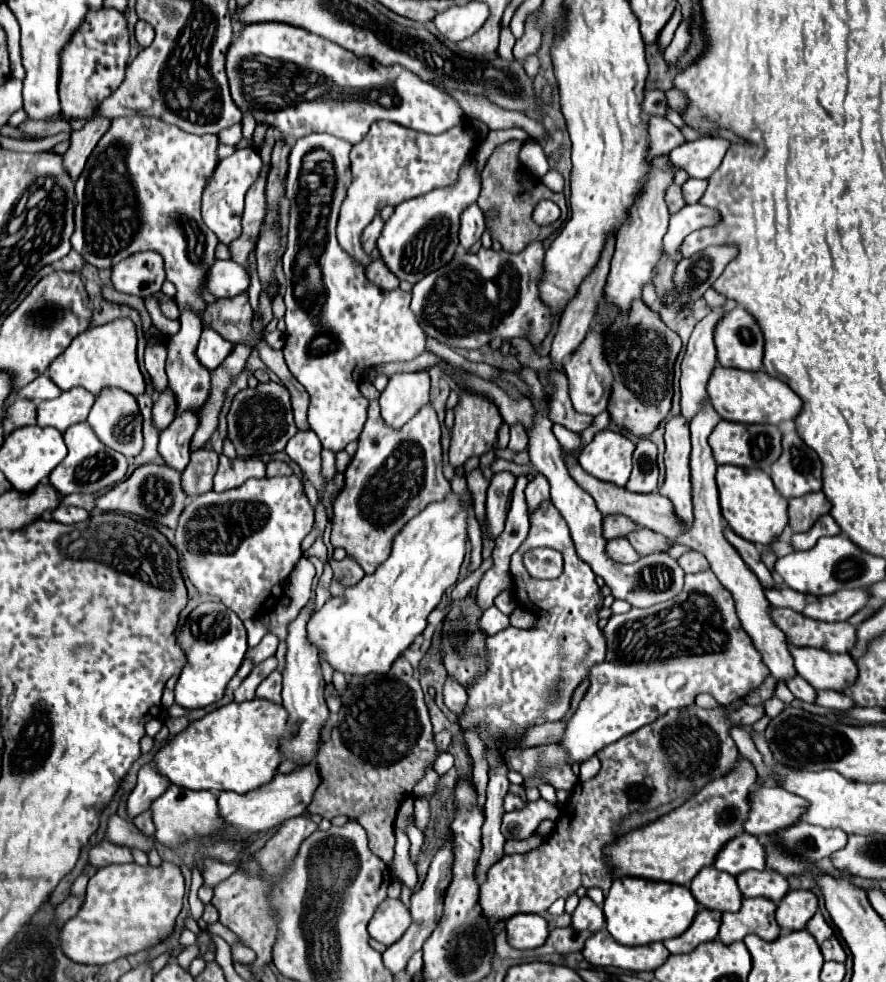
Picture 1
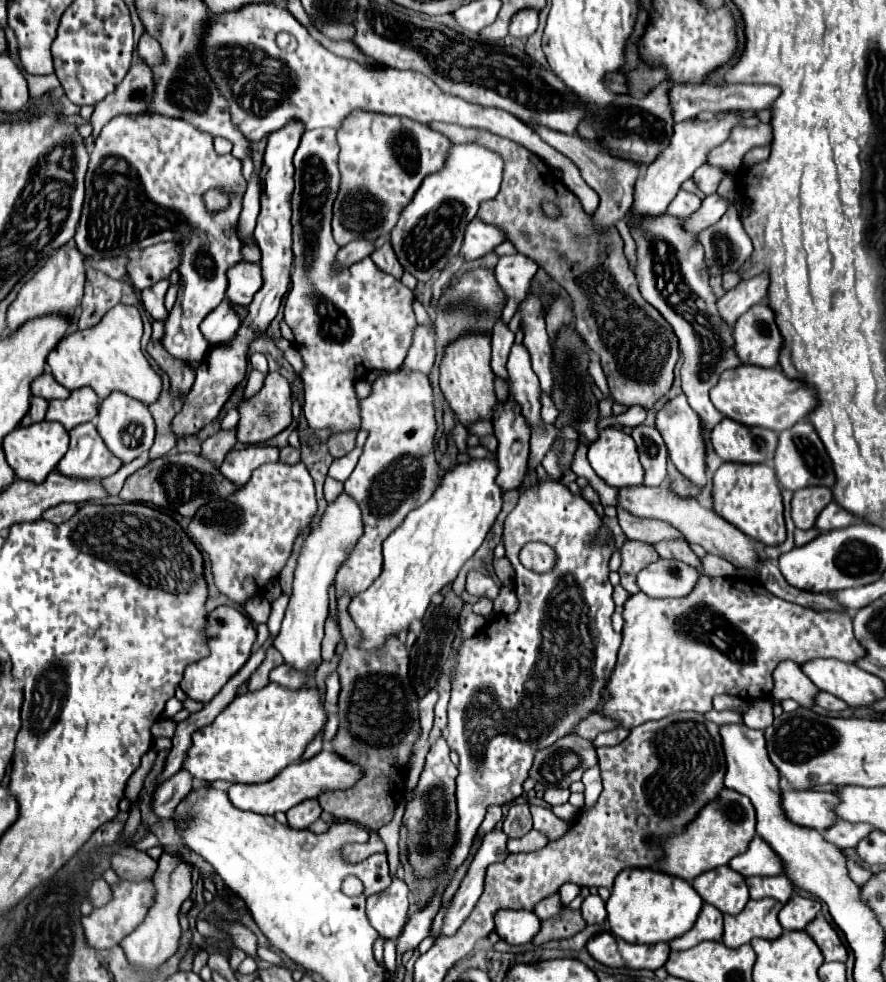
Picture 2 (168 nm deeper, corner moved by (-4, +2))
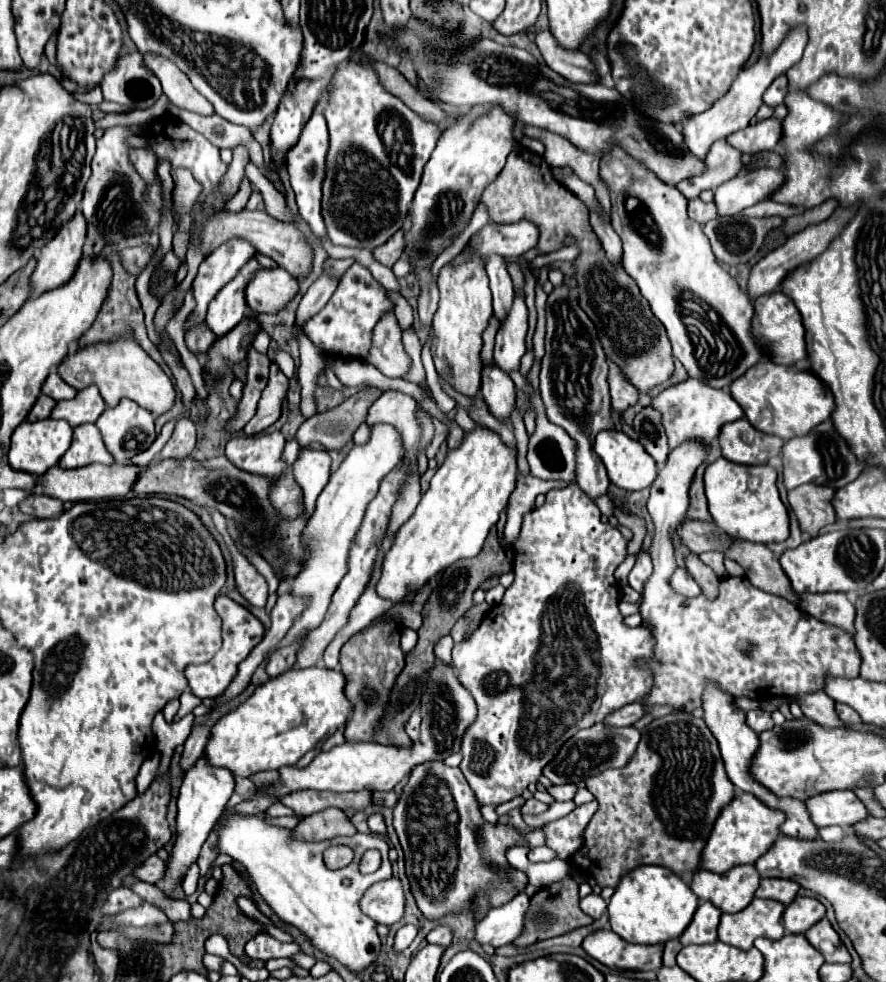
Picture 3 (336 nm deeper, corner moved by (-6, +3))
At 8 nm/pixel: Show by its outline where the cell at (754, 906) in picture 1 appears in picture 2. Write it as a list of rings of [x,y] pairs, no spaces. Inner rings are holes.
[[[771,898],[749,900],[743,912],[739,914],[725,914],[725,932],[723,944],[729,948],[739,948],[741,944],[749,944],[751,938],[779,938],[783,928],[777,920],[779,910],[783,908],[781,902]]]

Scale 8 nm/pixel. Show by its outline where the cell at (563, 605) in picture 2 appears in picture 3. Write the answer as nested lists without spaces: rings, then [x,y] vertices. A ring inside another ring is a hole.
[[[569,483],[563,489],[551,489],[545,495],[545,503],[539,509],[525,513],[523,527],[521,527],[519,539],[515,541],[513,549],[515,549],[515,561],[513,561],[515,581],[513,581],[513,585],[505,591],[501,603],[497,603],[493,609],[489,609],[485,613],[479,629],[471,635],[471,639],[455,643],[455,647],[453,647],[453,665],[457,669],[457,677],[459,677],[461,685],[465,685],[465,689],[471,691],[471,695],[477,703],[477,711],[479,711],[477,721],[463,735],[463,745],[461,745],[463,761],[461,761],[459,769],[463,771],[465,779],[469,781],[469,785],[475,791],[475,797],[481,805],[491,805],[491,803],[499,805],[499,803],[505,803],[505,801],[521,795],[529,783],[537,783],[543,767],[549,761],[553,761],[553,757],[557,755],[561,745],[571,735],[603,721],[609,713],[613,713],[613,709],[621,709],[623,705],[629,705],[633,701],[643,701],[649,695],[649,689],[653,687],[651,669],[647,665],[643,665],[643,667],[637,665],[637,661],[653,661],[655,659],[653,635],[649,633],[649,629],[645,629],[645,625],[627,627],[623,623],[621,611],[617,609],[617,595],[619,595],[617,587],[619,585],[617,585],[617,579],[613,573],[627,557],[627,539],[619,533],[619,529],[601,521],[599,507],[575,483]]]

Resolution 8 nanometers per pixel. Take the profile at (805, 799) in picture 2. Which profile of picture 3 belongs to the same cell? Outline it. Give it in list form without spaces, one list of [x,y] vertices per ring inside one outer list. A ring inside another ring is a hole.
[[[829,791],[805,801],[811,811],[811,821],[817,827],[839,825],[843,829],[863,821],[869,813],[853,791]]]

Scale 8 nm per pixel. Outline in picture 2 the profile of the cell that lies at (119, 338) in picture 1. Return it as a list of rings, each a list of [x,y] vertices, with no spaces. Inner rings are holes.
[[[119,304],[119,306],[111,308],[97,326],[87,328],[87,330],[77,330],[73,334],[65,336],[53,348],[53,352],[49,354],[47,364],[51,366],[51,372],[53,372],[55,380],[61,386],[65,386],[67,390],[77,390],[77,388],[83,388],[83,386],[91,386],[99,398],[107,398],[113,390],[121,390],[121,392],[129,394],[131,398],[141,400],[143,404],[149,406],[149,404],[153,404],[159,398],[159,392],[161,392],[161,376],[149,366],[147,358],[143,356],[141,346],[139,346],[141,336],[143,336],[143,324],[141,324],[139,310],[135,306]]]

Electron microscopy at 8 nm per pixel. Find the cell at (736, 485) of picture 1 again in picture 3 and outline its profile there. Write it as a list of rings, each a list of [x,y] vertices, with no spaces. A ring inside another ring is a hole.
[[[725,457],[707,465],[705,471],[705,493],[709,499],[709,513],[715,525],[733,539],[751,543],[785,541],[789,537],[789,513],[777,491],[777,471],[771,465],[743,467],[731,463]]]

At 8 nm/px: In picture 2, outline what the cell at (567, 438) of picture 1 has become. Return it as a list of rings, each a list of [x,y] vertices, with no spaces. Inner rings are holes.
[[[543,392],[543,396],[541,396],[541,418],[543,418],[543,422],[545,424],[555,424],[555,420],[559,418],[559,410],[555,408],[555,404],[553,404],[553,400]]]

